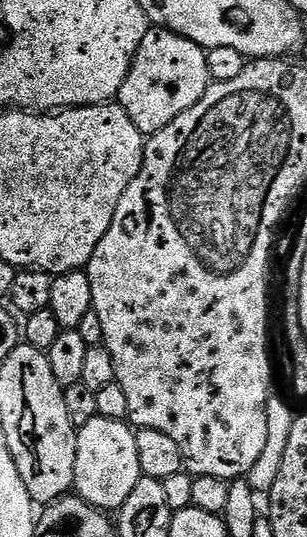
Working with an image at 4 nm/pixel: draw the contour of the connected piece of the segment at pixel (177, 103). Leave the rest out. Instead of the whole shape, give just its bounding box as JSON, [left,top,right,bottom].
[116,26,212,138]

